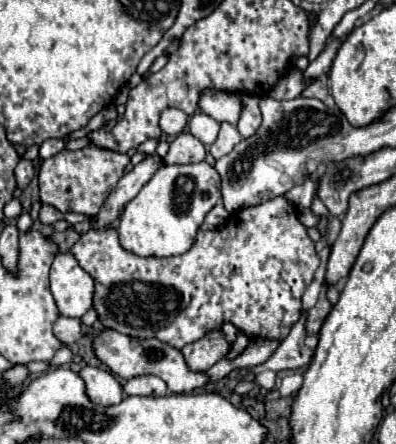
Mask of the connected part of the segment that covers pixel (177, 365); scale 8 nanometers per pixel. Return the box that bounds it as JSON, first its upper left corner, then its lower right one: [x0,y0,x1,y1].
[93,328,209,394]

